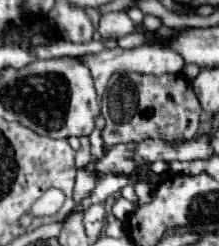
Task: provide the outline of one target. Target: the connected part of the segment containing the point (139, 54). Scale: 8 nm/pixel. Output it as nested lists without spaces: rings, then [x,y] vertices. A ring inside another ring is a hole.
[[[154,42],[154,44],[144,44],[140,48],[134,48],[134,50],[122,50],[122,48],[112,48],[112,50],[102,50],[98,54],[86,54],[84,56],[84,62],[90,66],[90,72],[92,72],[92,78],[94,78],[94,86],[98,90],[98,100],[102,98],[104,90],[106,90],[106,84],[110,80],[110,76],[118,70],[132,70],[132,72],[140,72],[140,74],[178,74],[182,72],[184,68],[184,58],[172,50],[170,46],[166,44],[160,44],[160,42]]]

